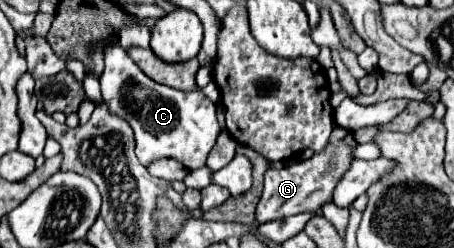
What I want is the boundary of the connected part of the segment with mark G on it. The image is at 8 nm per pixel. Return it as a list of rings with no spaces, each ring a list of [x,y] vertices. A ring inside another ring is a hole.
[[[335,125],[330,143],[322,153],[314,153],[310,159],[284,165],[282,169],[268,169],[264,173],[264,193],[256,207],[257,223],[268,223],[274,219],[290,217],[292,213],[304,213],[304,211],[320,211],[322,205],[332,201],[334,187],[342,179],[344,171],[350,169],[352,163],[352,151],[356,149],[354,133],[346,127]]]

